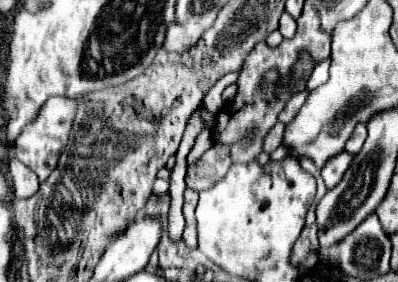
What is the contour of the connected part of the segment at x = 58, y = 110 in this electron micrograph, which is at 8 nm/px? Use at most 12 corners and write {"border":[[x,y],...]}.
{"border":[[50,98],[18,160],[44,182],[68,144],[78,100]]}

